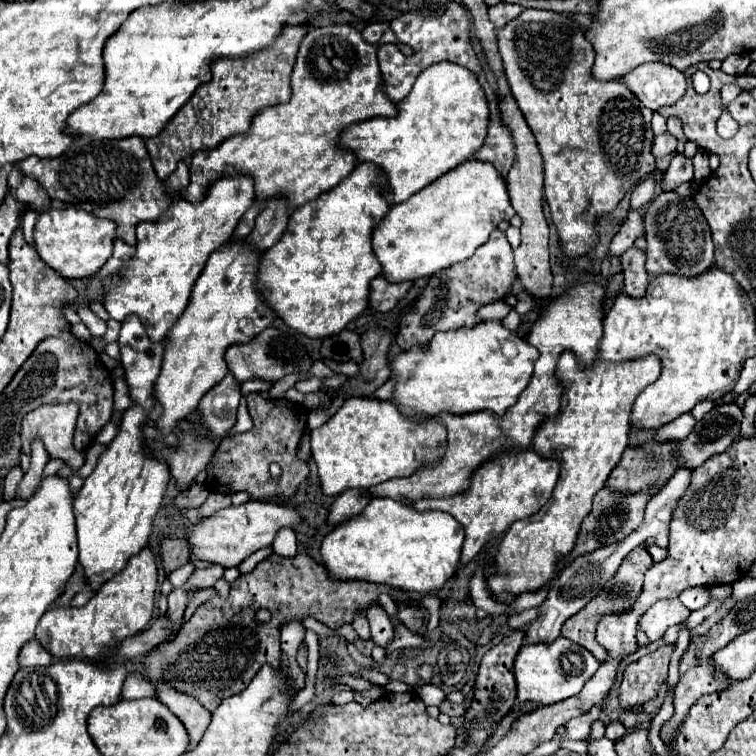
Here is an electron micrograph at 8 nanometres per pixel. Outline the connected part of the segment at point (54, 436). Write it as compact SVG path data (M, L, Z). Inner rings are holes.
M70 403L70 405L40 405L34 411L26 413L26 419L22 421L22 431L20 431L20 439L22 439L20 467L24 471L28 469L28 463L30 463L30 443L32 443L34 437L40 437L44 441L46 451L50 453L50 457L64 459L68 463L68 467L78 469L84 463L84 453L78 453L72 447L72 435L74 435L76 417L78 417L78 407L74 403Z

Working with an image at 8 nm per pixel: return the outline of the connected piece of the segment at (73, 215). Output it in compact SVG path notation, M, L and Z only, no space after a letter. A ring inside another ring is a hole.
M52 207L38 217L34 227L34 247L42 261L64 279L86 279L94 275L112 255L116 223L98 219L75 207Z

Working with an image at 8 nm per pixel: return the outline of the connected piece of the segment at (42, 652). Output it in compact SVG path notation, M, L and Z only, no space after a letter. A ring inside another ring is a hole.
M30 639L22 649L20 649L20 657L18 657L22 667L38 667L38 665L50 665L52 663L52 655L46 651L46 647L42 647L36 639Z

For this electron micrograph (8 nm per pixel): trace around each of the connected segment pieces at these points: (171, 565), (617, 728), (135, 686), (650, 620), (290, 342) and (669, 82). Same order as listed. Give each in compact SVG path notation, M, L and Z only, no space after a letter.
M186 539L162 541L162 565L166 571L174 571L190 561L190 545Z
M610 721L606 725L606 737L612 739L612 741L618 741L620 737L626 735L626 727L620 723L620 721Z
M132 673L126 677L124 689L122 689L122 699L140 699L140 697L154 697L154 685L140 673Z
M662 599L662 601L656 601L642 615L640 627L648 635L650 641L660 641L668 627L686 621L688 615L690 615L690 611L686 607L682 607L682 603L678 599Z
M268 327L266 331L262 331L260 335L256 335L250 343L244 345L232 345L226 351L226 363L230 373L234 375L234 379L238 379L240 383L250 381L250 379L264 379L264 381L278 381L288 373L298 373L304 375L306 379L310 377L310 367L312 367L312 357L306 351L306 347L292 335L276 329L276 327Z
M644 63L626 73L622 81L636 93L640 103L652 111L674 105L686 93L686 77L676 67L664 63Z

